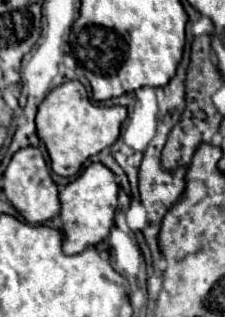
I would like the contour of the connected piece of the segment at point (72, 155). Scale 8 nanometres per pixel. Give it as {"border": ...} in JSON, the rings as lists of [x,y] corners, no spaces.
{"border":[[[65,81],[63,85],[55,87],[39,105],[35,123],[37,135],[49,151],[51,169],[61,177],[73,177],[89,157],[97,155],[105,147],[111,147],[119,139],[119,131],[125,119],[125,107],[97,107],[89,101],[87,89],[81,81]]]}

